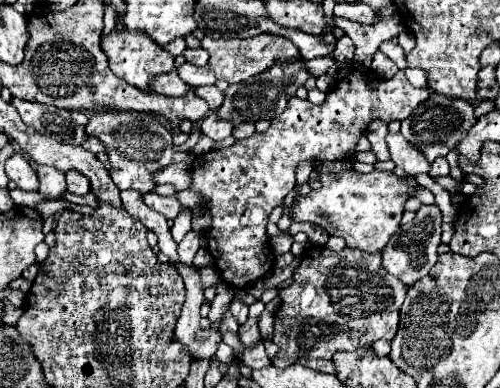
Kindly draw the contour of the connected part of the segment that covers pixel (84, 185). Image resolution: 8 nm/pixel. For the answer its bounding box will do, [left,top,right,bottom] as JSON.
[66,171,90,195]

